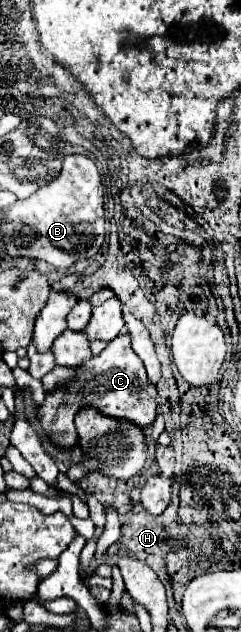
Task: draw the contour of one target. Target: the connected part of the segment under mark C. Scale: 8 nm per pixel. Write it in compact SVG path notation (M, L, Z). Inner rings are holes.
M120 335L112 339L100 355L82 363L82 367L76 367L74 371L76 371L76 377L70 383L50 391L44 403L36 411L36 419L40 421L46 437L50 437L50 441L58 449L72 449L78 445L74 417L78 415L82 407L90 407L90 405L94 407L96 403L100 403L100 407L96 405L96 411L100 411L102 415L136 423L140 429L148 429L154 423L158 415L156 385L148 383L148 377L144 375L144 365L140 363L140 357L132 351L128 335ZM98 393L100 393L100 399L98 399Z

